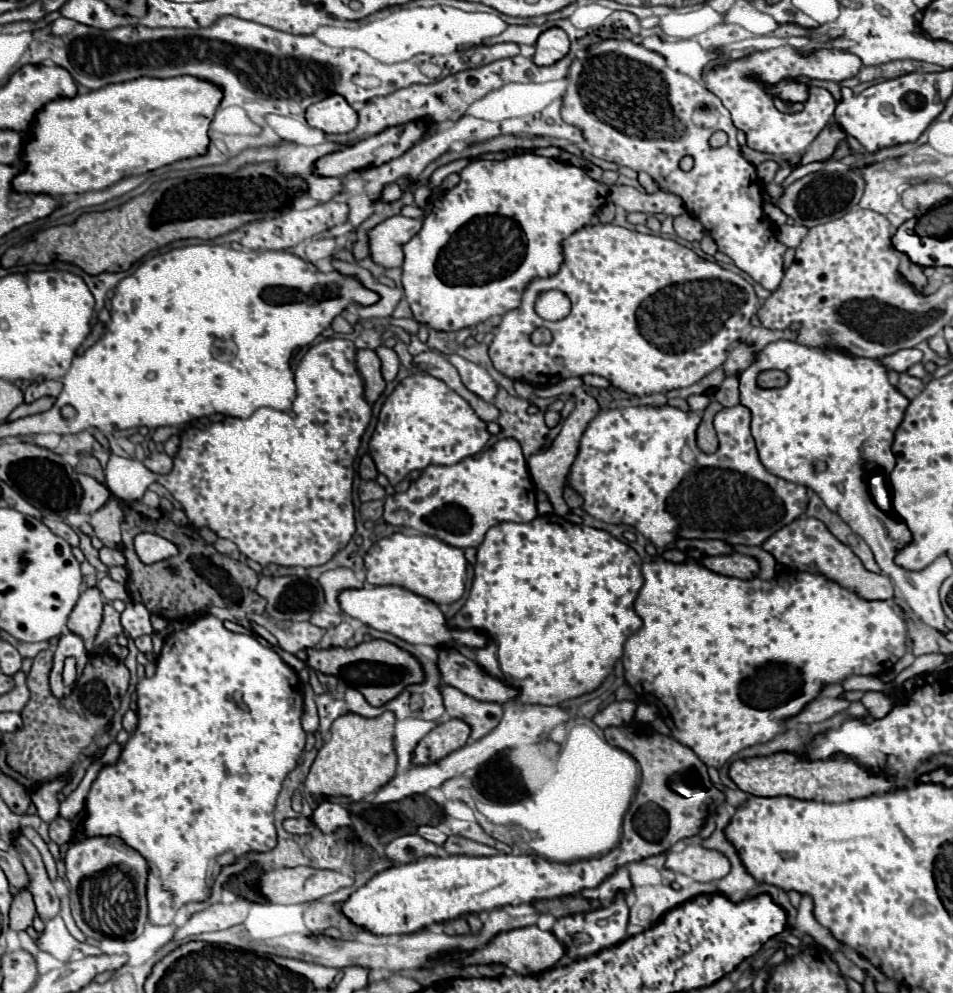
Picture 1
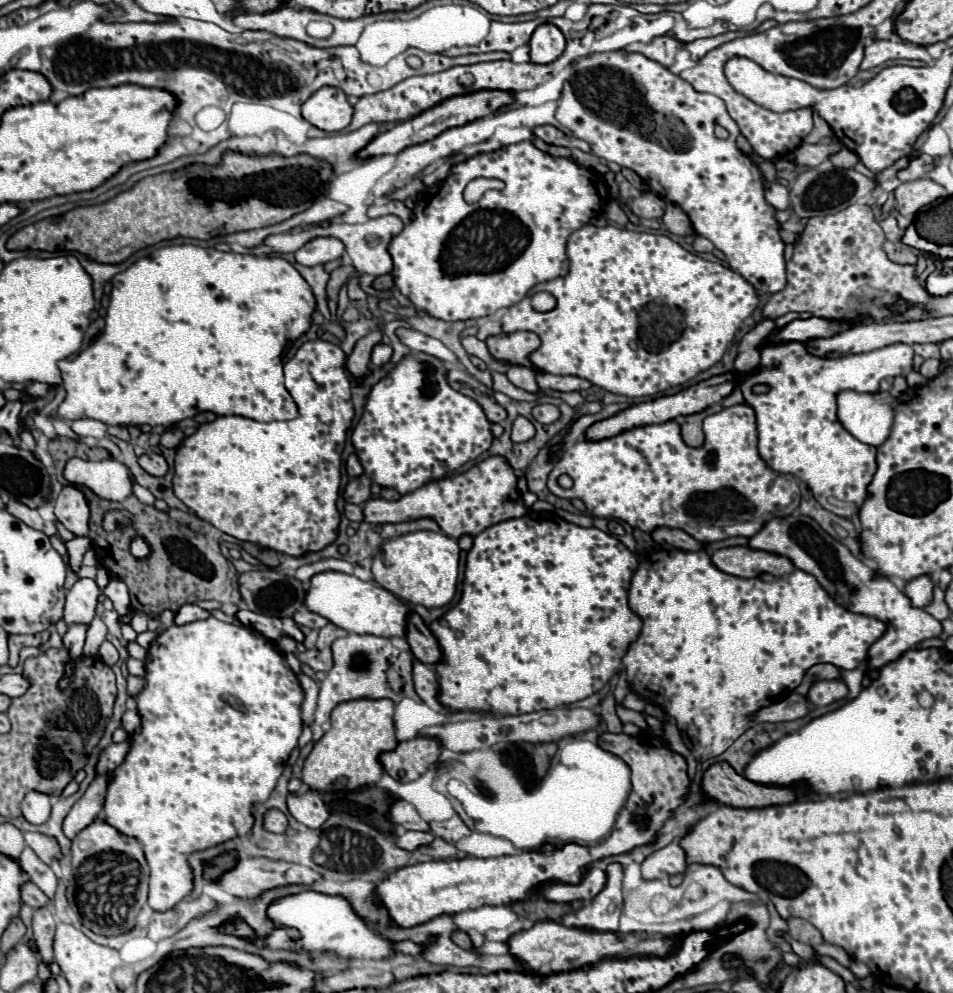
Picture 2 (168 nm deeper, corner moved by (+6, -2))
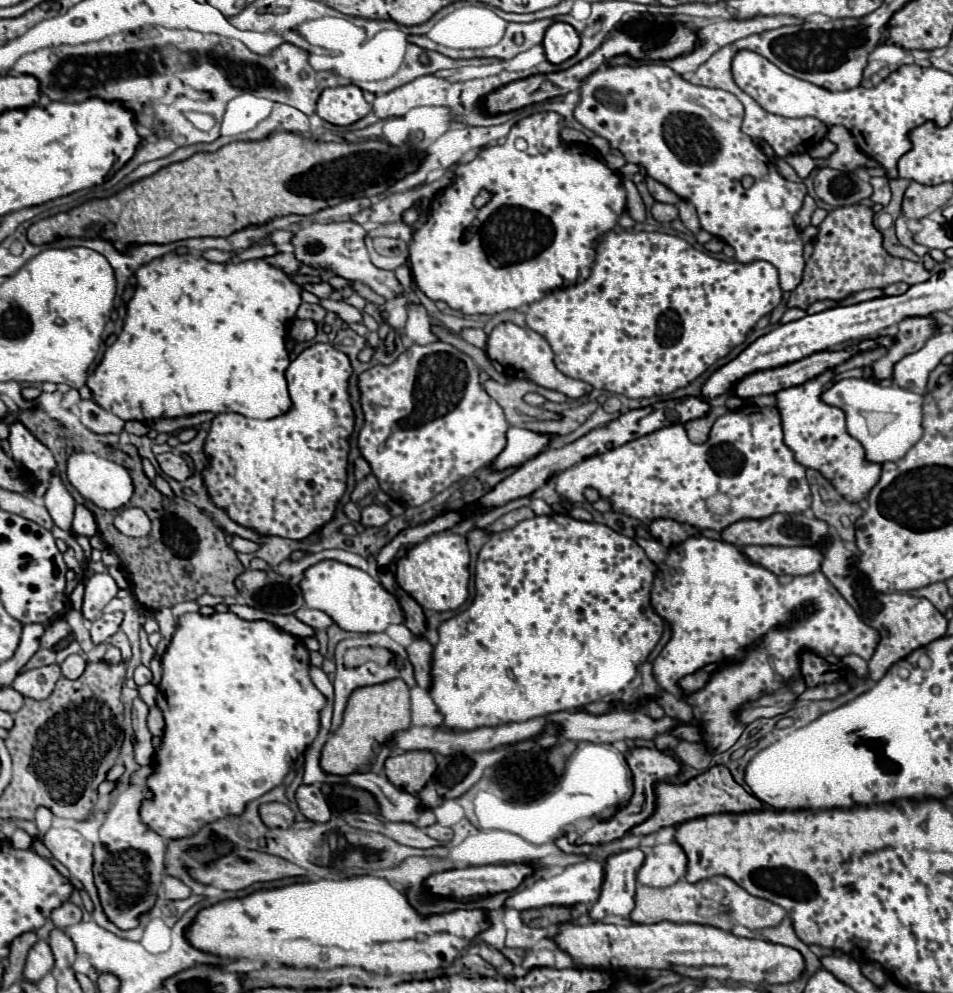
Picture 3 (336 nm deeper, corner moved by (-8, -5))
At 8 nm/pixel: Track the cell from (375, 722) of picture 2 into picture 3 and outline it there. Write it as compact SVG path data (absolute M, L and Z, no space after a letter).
M392 679L378 685L358 687L346 705L344 721L338 731L326 741L322 749L320 765L332 775L350 775L354 771L374 771L380 773L384 761L390 757L386 741L392 739L396 731L410 727L410 689L404 679Z

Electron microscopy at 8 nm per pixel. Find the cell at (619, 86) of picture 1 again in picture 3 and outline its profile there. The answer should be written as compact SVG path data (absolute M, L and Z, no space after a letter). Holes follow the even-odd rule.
M604 65L584 81L574 117L596 135L608 139L610 147L616 145L626 161L642 165L648 177L666 185L678 197L690 201L698 211L702 229L732 245L740 263L750 263L756 259L770 261L780 271L782 291L794 291L794 287L802 281L804 243L798 227L794 225L794 215L800 211L808 189L804 183L784 179L778 173L776 163L758 149L752 137L742 133L740 125L744 119L744 107L732 93L692 85L666 65ZM744 175L754 179L750 189L744 189L740 183Z

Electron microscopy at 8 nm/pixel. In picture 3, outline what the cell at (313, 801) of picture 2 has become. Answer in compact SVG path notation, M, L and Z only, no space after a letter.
M300 785L296 791L296 803L298 809L304 813L304 817L310 821L326 823L326 819L330 819L330 809L326 805L326 799L316 785Z

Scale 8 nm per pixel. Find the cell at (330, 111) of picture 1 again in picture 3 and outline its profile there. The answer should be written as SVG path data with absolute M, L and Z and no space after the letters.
M344 85L334 89L324 89L316 113L332 125L352 125L354 121L368 115L370 103L366 103L362 89L356 85Z

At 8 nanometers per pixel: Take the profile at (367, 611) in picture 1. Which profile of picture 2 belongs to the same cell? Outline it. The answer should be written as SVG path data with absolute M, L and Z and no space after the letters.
M342 572L316 574L312 578L312 588L308 590L308 596L306 596L306 606L312 612L328 618L338 628L344 628L346 632L374 634L384 638L392 638L392 636L406 638L408 616L412 614L412 606L396 598L392 592Z

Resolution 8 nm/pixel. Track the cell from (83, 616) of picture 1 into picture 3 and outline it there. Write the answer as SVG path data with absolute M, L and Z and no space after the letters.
M94 573L86 581L86 591L84 591L84 607L82 615L90 621L94 621L100 611L116 597L118 585L108 573Z

